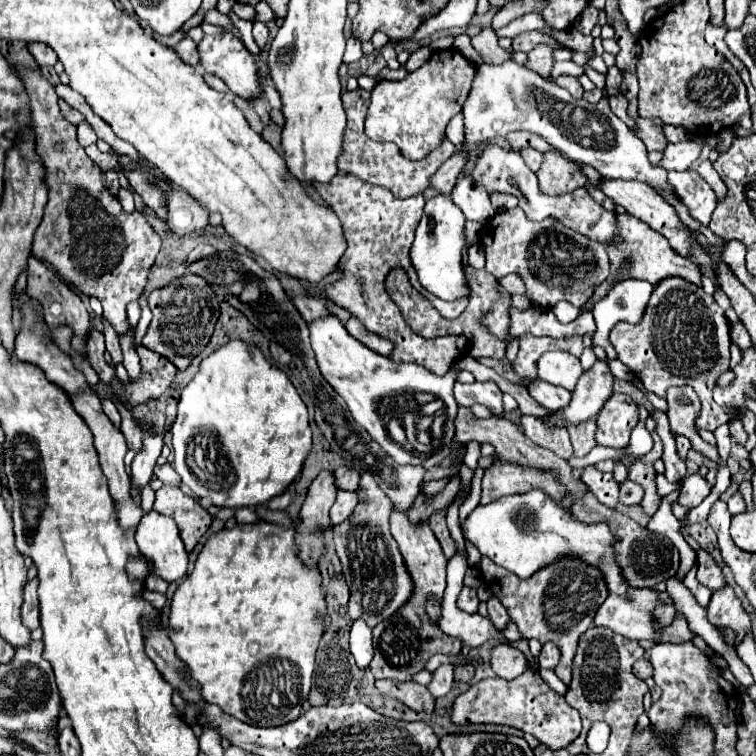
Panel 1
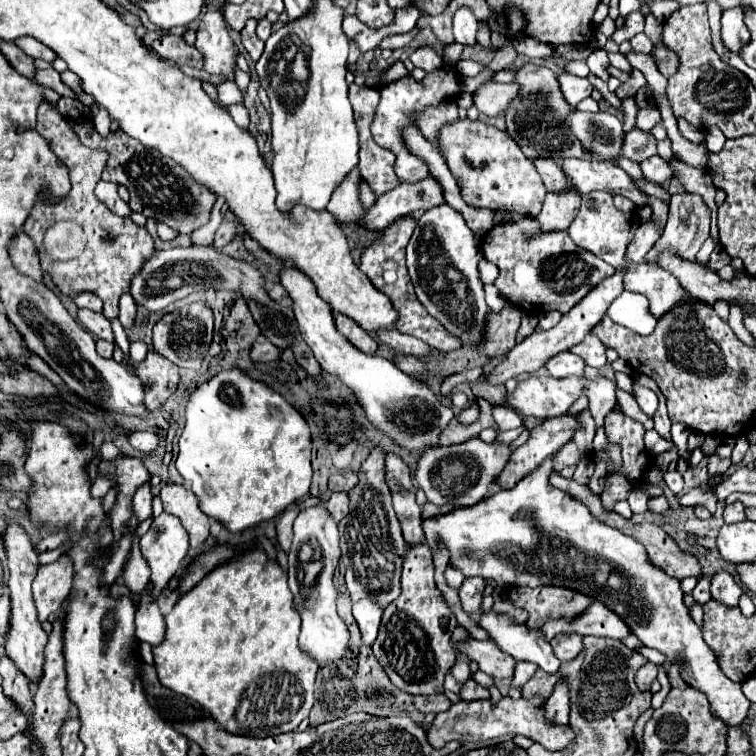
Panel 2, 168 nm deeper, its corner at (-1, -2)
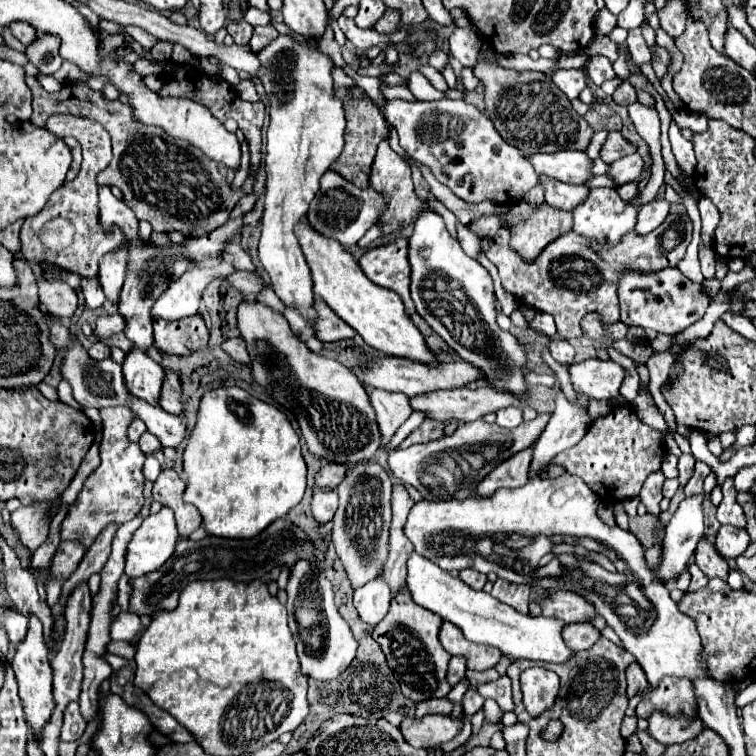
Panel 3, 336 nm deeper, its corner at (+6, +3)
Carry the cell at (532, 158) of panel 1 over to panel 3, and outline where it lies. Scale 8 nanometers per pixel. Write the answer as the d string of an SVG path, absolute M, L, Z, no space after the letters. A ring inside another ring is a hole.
M541 174L539 180L541 180L543 192L545 192L545 202L549 206L561 208L561 210L573 210L579 202L583 202L585 194L589 192L589 188L585 188L585 186L569 186L565 182L559 182L545 174Z

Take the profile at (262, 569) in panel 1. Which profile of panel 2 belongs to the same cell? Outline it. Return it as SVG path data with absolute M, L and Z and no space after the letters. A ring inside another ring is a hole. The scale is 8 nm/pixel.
M254 549L254 551L248 551L246 555L242 553L240 557L232 559L226 565L220 565L212 573L208 573L206 579L202 579L194 589L190 589L186 595L182 595L178 599L174 609L166 615L164 643L152 647L154 667L158 673L158 679L164 687L170 687L170 691L178 691L178 695L184 695L184 697L200 703L202 707L206 707L210 711L210 715L216 719L216 723L228 733L244 735L244 737L272 737L272 735L280 735L280 733L290 733L290 731L298 729L298 725L308 717L308 713L312 709L312 703L314 703L312 691L314 691L314 679L316 679L316 671L318 671L318 665L300 651L298 633L300 633L300 615L294 611L294 599L292 599L292 593L286 583L286 573L282 571L282 567L276 561L268 561L268 557L262 549Z

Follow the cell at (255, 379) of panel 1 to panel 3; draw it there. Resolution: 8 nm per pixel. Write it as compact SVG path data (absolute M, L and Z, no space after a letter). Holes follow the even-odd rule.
M207 390L183 452L183 472L187 474L183 500L199 510L207 534L253 538L301 502L307 470L299 436L279 408L255 398L239 414Z

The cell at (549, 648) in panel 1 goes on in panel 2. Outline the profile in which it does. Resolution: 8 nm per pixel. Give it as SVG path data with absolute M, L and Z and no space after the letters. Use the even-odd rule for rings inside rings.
M560 633L556 635L552 641L550 641L556 657L560 661L570 661L574 659L582 649L584 649L584 643L582 643L582 637L576 635L576 633Z

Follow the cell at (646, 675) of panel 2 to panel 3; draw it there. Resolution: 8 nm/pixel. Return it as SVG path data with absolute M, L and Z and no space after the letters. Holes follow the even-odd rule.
M637 662L629 664L627 670L625 670L625 674L627 674L627 696L629 698L635 696L635 694L639 694L639 690L643 690L647 686L645 672L641 670L641 666Z

